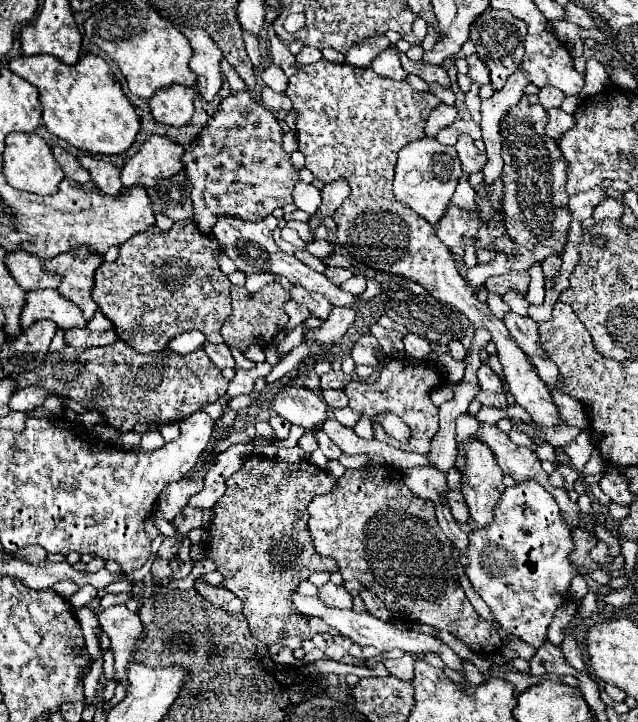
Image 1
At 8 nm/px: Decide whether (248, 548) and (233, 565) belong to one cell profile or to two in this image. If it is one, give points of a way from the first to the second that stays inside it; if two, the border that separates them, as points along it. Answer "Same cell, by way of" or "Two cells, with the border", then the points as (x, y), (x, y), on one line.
Same cell, by way of (240, 557)

